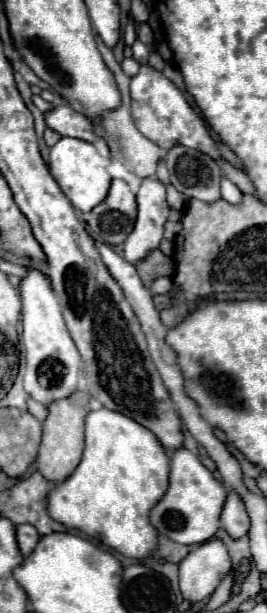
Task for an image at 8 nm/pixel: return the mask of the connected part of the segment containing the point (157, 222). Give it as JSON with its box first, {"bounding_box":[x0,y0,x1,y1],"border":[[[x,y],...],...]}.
{"bounding_box":[122,178,170,264],"border":[[[154,178],[142,180],[142,186],[136,194],[136,204],[138,204],[136,224],[122,248],[124,260],[132,264],[144,260],[148,252],[158,248],[162,240],[164,224],[170,212],[166,204],[166,186]]]}

